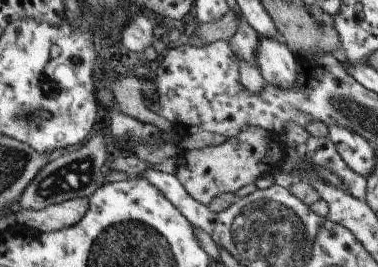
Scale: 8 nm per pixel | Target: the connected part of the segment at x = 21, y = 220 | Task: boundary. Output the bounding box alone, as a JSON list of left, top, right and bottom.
[17,197,88,232]

